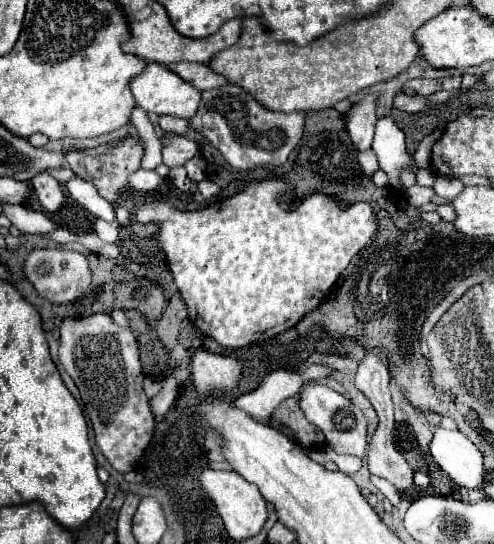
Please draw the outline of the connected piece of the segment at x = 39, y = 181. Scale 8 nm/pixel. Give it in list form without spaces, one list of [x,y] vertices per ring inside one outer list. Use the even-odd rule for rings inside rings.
[[[48,171],[38,173],[30,183],[32,183],[32,187],[34,187],[36,195],[38,195],[38,201],[42,203],[44,209],[56,211],[56,209],[62,205],[64,195],[62,195],[60,183],[58,183]]]

